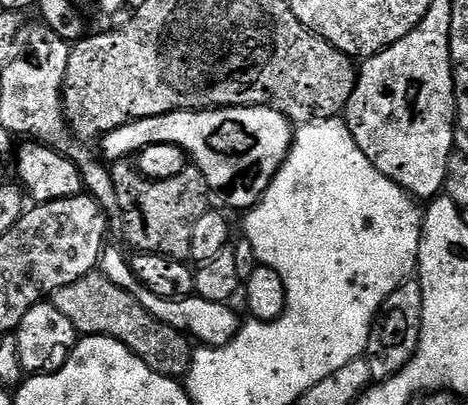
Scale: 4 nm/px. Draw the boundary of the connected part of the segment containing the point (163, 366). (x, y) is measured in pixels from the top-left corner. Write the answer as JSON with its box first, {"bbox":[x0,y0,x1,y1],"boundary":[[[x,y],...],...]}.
{"bbox":[52,272,192,380],"boundary":[[[101,272],[86,274],[80,280],[54,291],[52,301],[68,320],[76,327],[79,335],[95,338],[104,336],[124,344],[152,372],[165,378],[175,380],[185,379],[190,371],[192,357],[192,342],[185,334],[176,328],[168,328],[160,320],[156,320],[138,301],[124,288],[112,284]]]}

